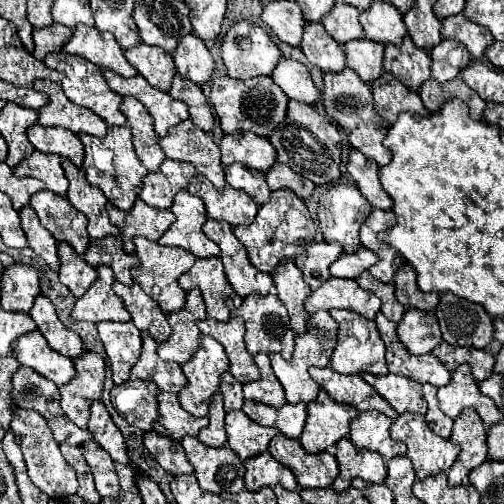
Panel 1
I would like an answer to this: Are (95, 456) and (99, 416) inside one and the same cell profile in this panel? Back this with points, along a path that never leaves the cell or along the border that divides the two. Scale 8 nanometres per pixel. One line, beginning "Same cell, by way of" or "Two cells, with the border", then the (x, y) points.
Two cells, with the border (93, 441), (96, 442), (96, 444), (99, 444), (104, 450), (106, 450), (106, 452), (110, 455), (110, 458), (112, 458), (112, 460), (115, 463)

